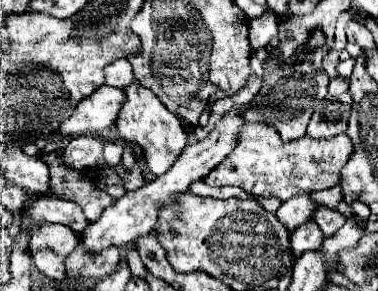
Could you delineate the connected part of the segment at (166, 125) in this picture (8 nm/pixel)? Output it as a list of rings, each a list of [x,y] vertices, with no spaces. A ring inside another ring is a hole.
[[[137,80],[125,86],[123,92],[125,92],[125,102],[115,122],[117,134],[123,142],[137,144],[141,148],[141,154],[145,158],[149,172],[155,176],[161,176],[163,172],[167,172],[167,168],[171,168],[171,164],[177,160],[177,156],[183,152],[187,144],[187,134],[181,126],[181,120],[175,118],[173,112],[169,112],[163,106],[163,102],[149,88],[141,86]]]

